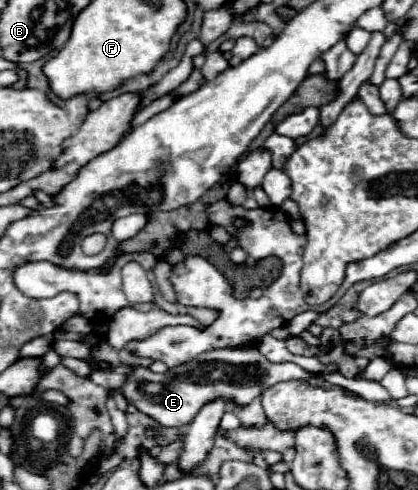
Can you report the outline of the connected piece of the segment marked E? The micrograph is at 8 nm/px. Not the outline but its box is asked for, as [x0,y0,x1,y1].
[119,346,317,428]

